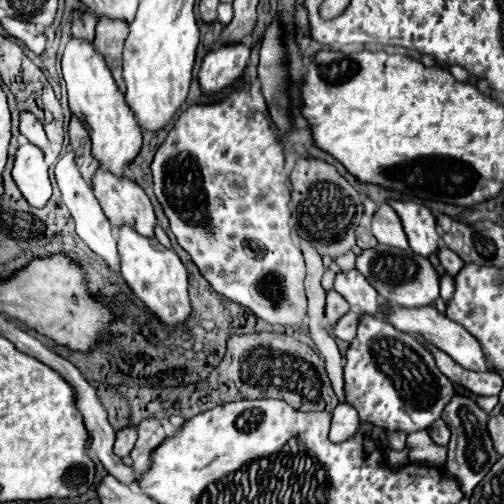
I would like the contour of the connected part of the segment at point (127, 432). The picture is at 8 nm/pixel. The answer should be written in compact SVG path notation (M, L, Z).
M130 426L130 428L122 428L122 430L116 432L114 452L116 452L120 458L130 456L134 444L136 444L136 428L134 428L134 426Z

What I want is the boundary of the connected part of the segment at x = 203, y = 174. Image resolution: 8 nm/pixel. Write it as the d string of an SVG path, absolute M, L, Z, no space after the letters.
M262 38L251 49L244 86L224 102L194 104L180 114L164 144L152 160L154 194L170 220L178 244L190 254L210 286L232 302L254 312L268 324L300 326L306 320L304 258L290 234L290 188L286 184L286 160L276 130L250 106L250 86L257 81Z

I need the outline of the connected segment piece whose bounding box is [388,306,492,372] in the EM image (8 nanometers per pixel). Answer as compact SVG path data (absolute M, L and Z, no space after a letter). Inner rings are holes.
M390 306L388 322L390 322L394 328L398 328L398 330L402 330L402 332L408 332L408 334L412 334L412 336L420 334L426 342L430 342L430 344L434 344L436 348L440 348L442 352L446 352L456 364L460 364L460 366L466 368L466 370L492 372L492 366L488 364L480 342L478 342L472 334L468 334L464 326L460 326L460 324L456 324L454 320L442 316L436 308L416 308L416 310L410 310L410 308Z

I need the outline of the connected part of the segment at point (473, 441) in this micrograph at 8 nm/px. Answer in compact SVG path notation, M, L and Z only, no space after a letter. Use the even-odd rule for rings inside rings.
M456 394L446 404L446 408L442 412L442 420L448 424L448 428L452 432L452 438L450 438L450 444L448 444L446 470L450 474L454 474L454 478L458 480L458 484L460 484L460 488L464 492L464 498L470 498L474 486L488 474L488 470L492 468L492 464L498 460L498 456L496 456L494 448L492 448L488 430L486 430L488 414L482 408L478 408L474 404L474 400Z

